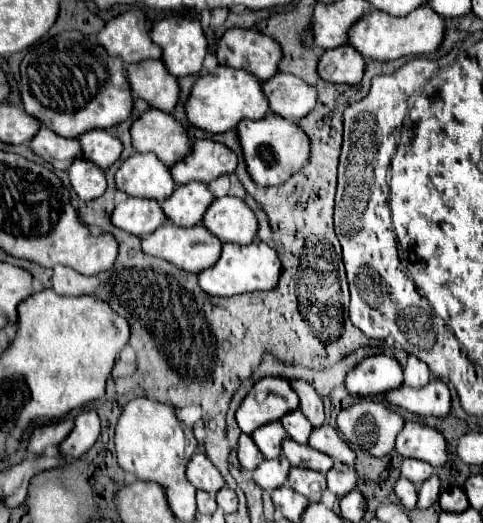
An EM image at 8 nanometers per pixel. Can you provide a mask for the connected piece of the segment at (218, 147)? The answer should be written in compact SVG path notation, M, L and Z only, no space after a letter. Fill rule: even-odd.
M212 139L194 141L194 151L180 159L180 163L172 165L172 177L176 183L190 181L214 181L222 173L234 173L238 165L238 157L224 143Z

